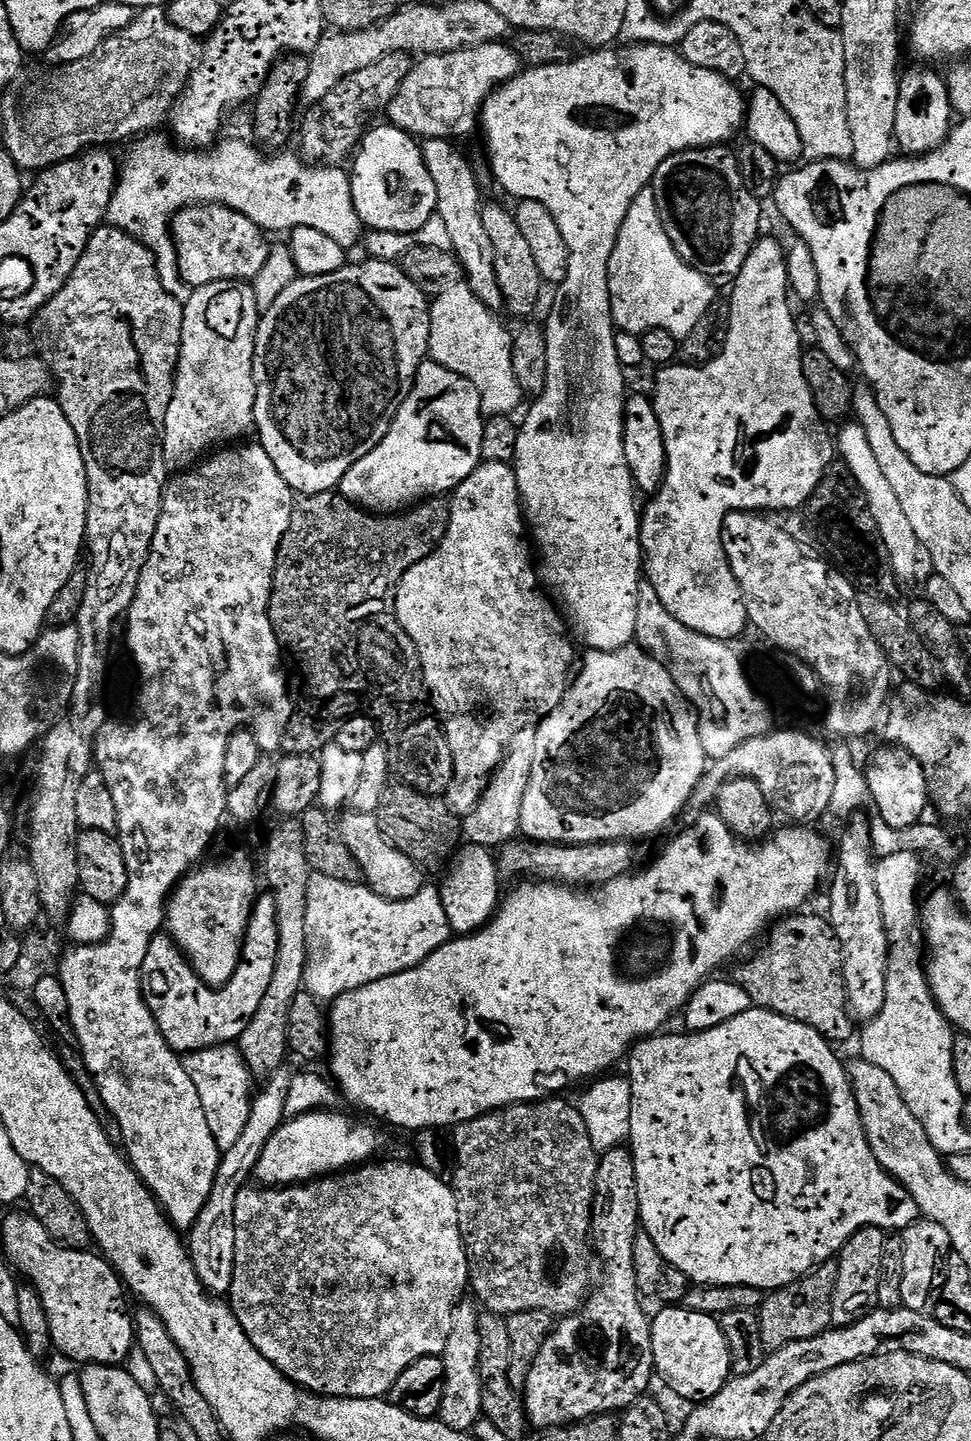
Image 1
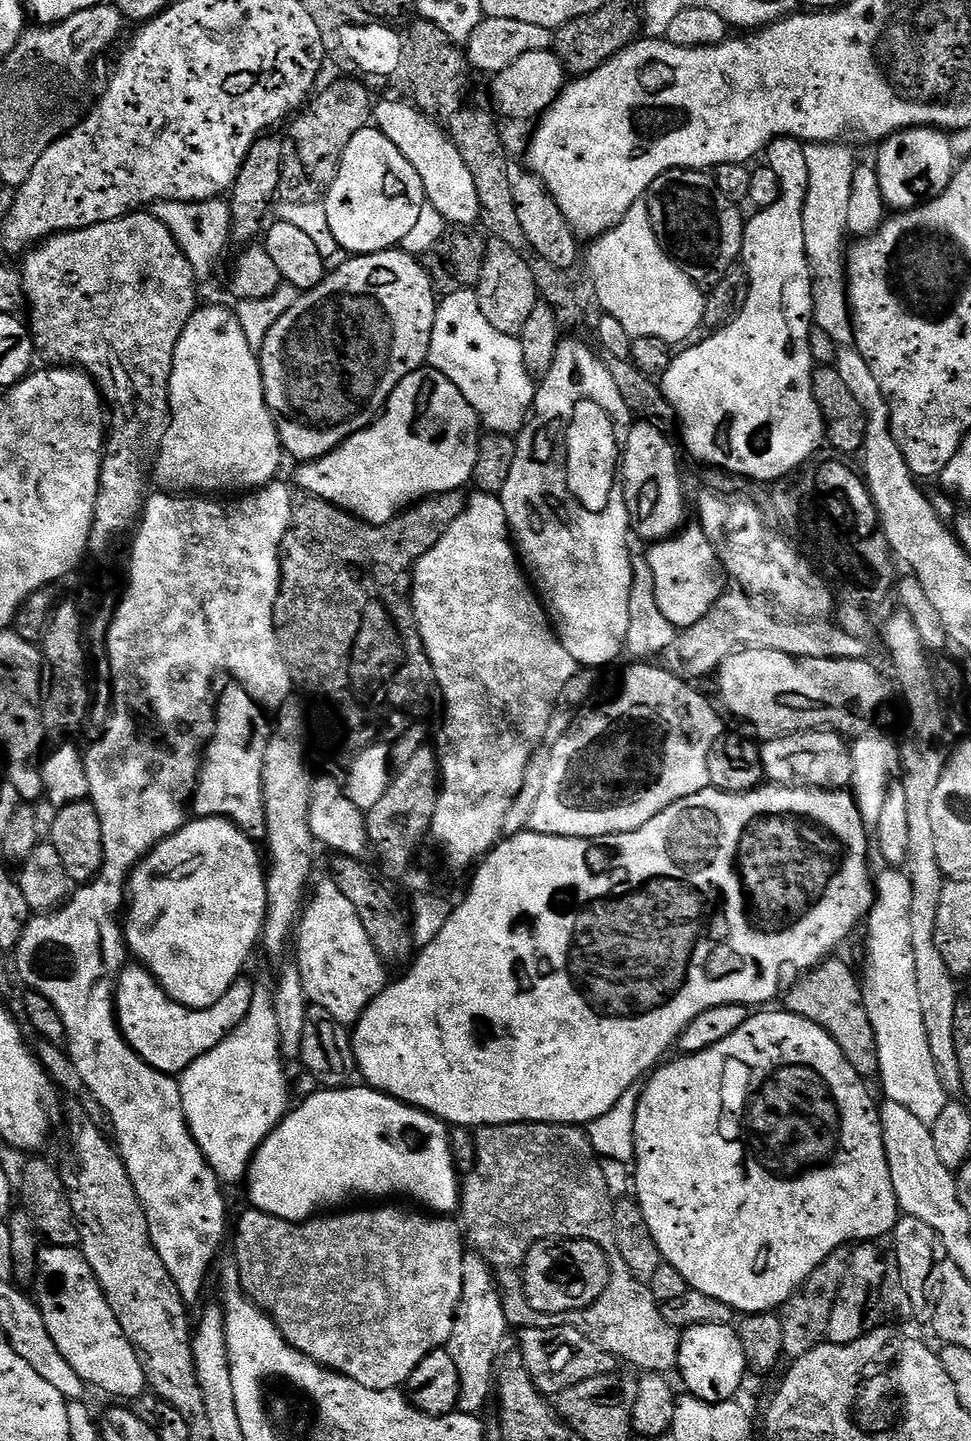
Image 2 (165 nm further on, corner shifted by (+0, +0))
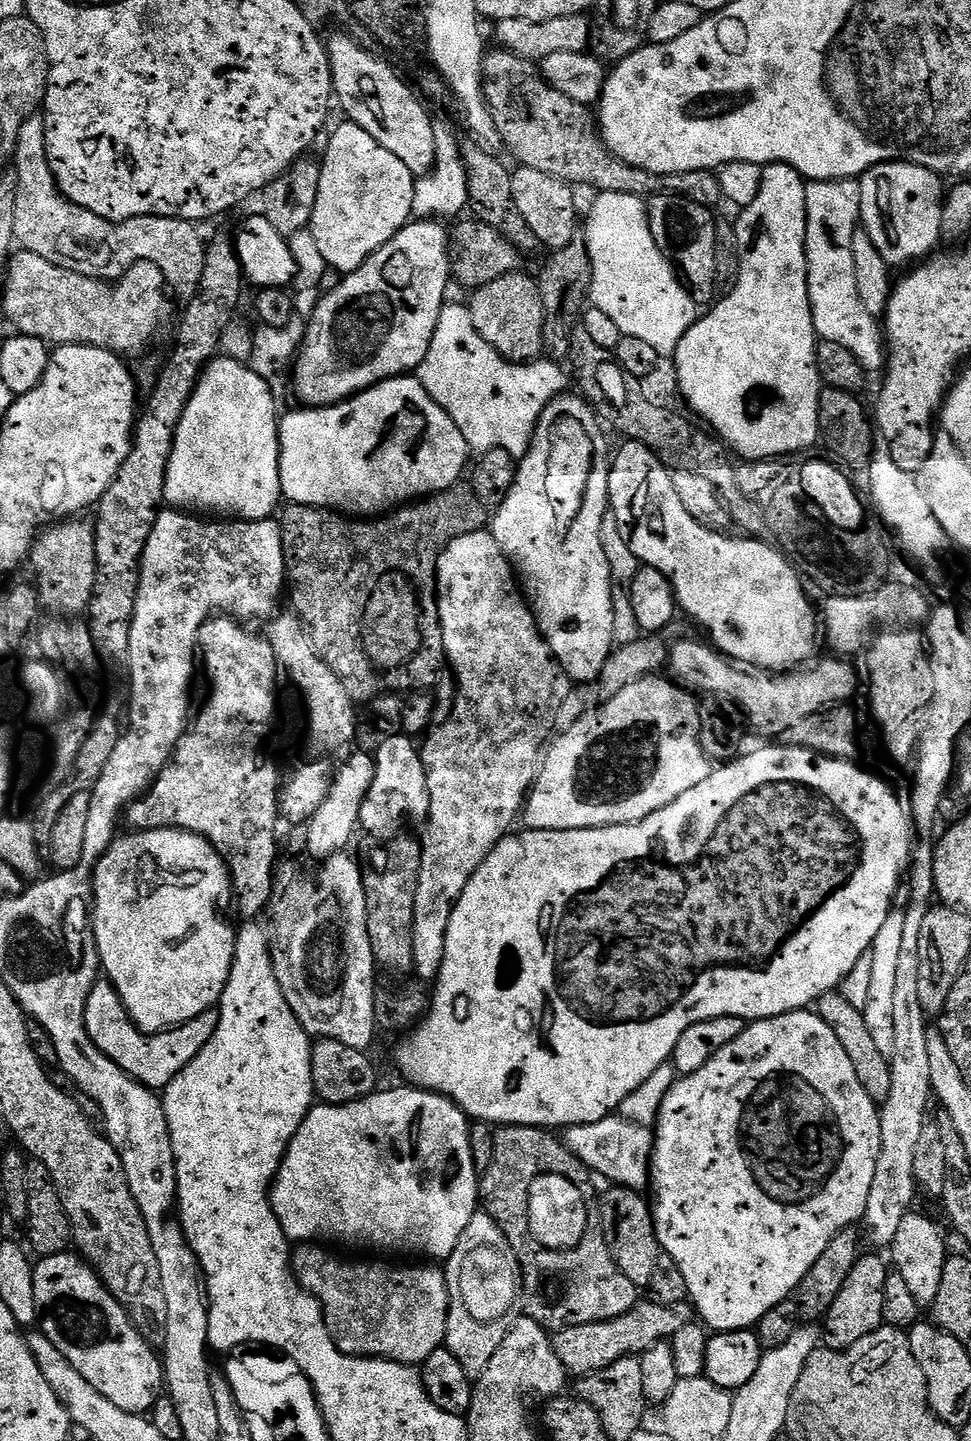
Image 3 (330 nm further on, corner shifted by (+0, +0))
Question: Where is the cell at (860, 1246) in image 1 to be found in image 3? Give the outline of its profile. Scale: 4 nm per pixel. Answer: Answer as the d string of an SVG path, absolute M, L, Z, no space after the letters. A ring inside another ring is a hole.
M861 1255L857 1259L854 1270L850 1270L846 1282L842 1282L842 1290L838 1290L838 1298L834 1298L827 1316L823 1317L823 1347L844 1352L850 1346L854 1346L854 1342L862 1342L866 1334L874 1334L879 1328L885 1327L882 1318L882 1294L886 1290L886 1278L889 1271L885 1257L883 1260L880 1256Z

